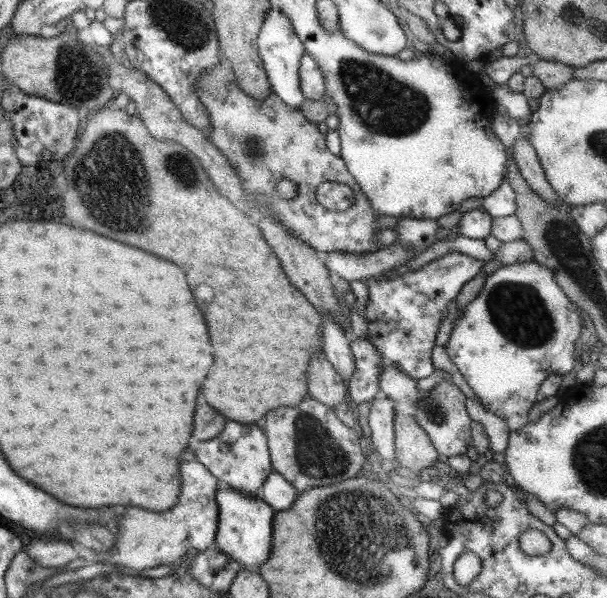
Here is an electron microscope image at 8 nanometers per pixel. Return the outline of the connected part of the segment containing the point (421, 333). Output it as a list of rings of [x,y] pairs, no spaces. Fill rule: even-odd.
[[[454,252],[399,276],[381,278],[391,275],[391,272],[385,272],[363,279],[369,289],[364,317],[368,322],[368,337],[377,347],[376,351],[415,380],[432,376],[435,367],[431,355],[440,323],[448,314],[446,306],[457,297],[467,281],[483,271],[484,266],[485,261]]]

